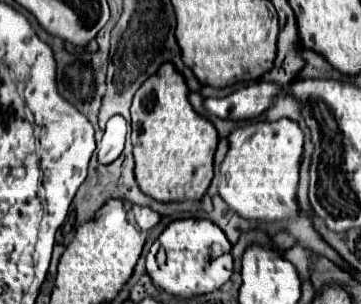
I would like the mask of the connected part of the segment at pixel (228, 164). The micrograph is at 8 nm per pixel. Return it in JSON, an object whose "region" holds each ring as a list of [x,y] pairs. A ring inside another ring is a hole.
{"region":[[[291,118],[241,126],[229,134],[229,152],[221,164],[219,196],[243,218],[261,222],[297,220],[297,182],[303,154],[303,130]]]}

